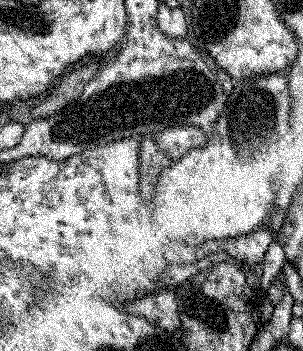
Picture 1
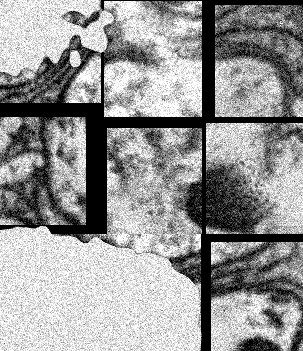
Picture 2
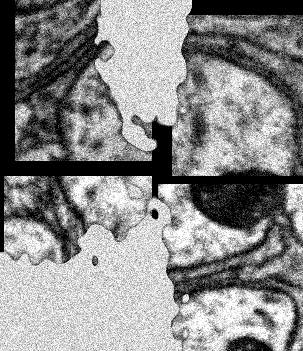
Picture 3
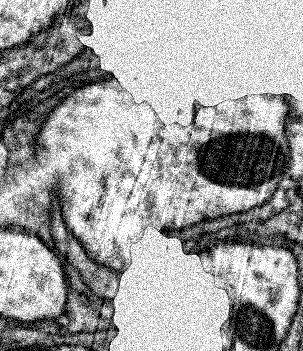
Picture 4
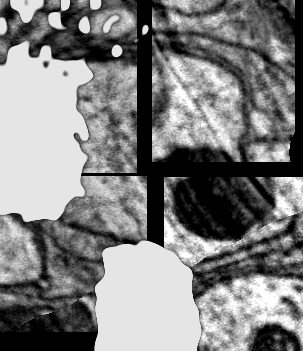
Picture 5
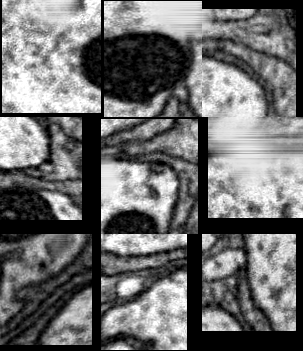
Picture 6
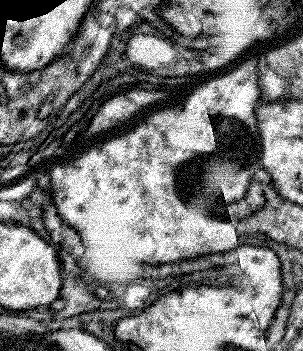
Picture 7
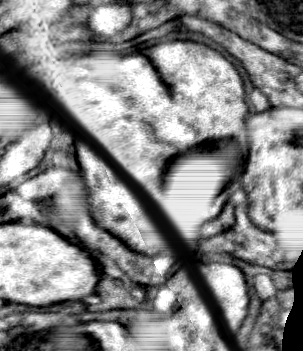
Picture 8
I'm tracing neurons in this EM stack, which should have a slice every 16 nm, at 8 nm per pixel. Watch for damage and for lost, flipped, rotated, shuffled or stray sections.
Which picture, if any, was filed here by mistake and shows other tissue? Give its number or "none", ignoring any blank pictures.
1

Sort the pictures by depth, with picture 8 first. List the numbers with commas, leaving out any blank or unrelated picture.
8, 4, 7, 5, 3, 2, 6

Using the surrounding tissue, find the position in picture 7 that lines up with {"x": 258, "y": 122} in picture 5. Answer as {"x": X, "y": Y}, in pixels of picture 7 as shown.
{"x": 273, "y": 83}

